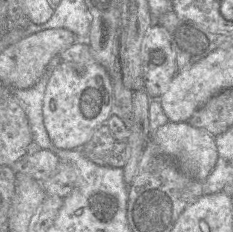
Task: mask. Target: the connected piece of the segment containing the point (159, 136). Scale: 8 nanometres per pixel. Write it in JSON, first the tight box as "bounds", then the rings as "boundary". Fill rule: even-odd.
{"bounds":[151,122,216,182],"boundary":[[[168,122],[151,134],[151,141],[191,177],[205,182],[216,167],[215,137],[189,122]]]}

